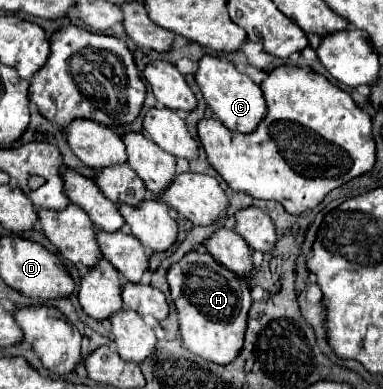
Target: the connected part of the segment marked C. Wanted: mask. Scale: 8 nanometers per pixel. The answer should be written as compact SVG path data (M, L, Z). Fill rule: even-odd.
M204 55L198 61L198 69L194 79L208 103L208 107L216 113L216 117L230 129L238 133L250 133L256 129L260 119L266 113L266 101L260 87L244 73L240 73L230 61L220 61L214 55Z

